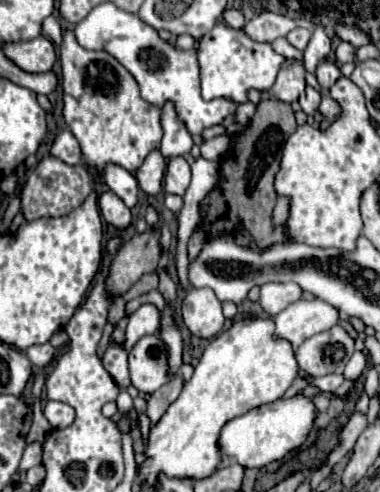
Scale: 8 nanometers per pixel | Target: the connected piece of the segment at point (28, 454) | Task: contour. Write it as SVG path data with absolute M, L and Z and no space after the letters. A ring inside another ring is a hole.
M32 442L32 444L26 448L24 456L22 456L20 470L28 470L28 468L40 464L40 462L42 462L42 444L40 444L40 442Z

